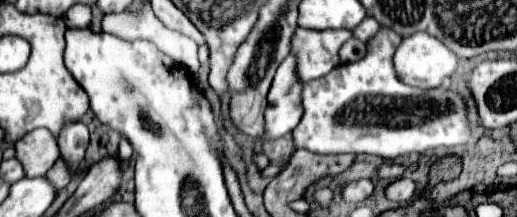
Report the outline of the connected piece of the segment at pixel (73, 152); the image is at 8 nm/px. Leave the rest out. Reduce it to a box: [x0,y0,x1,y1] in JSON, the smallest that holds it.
[59,121,89,169]

